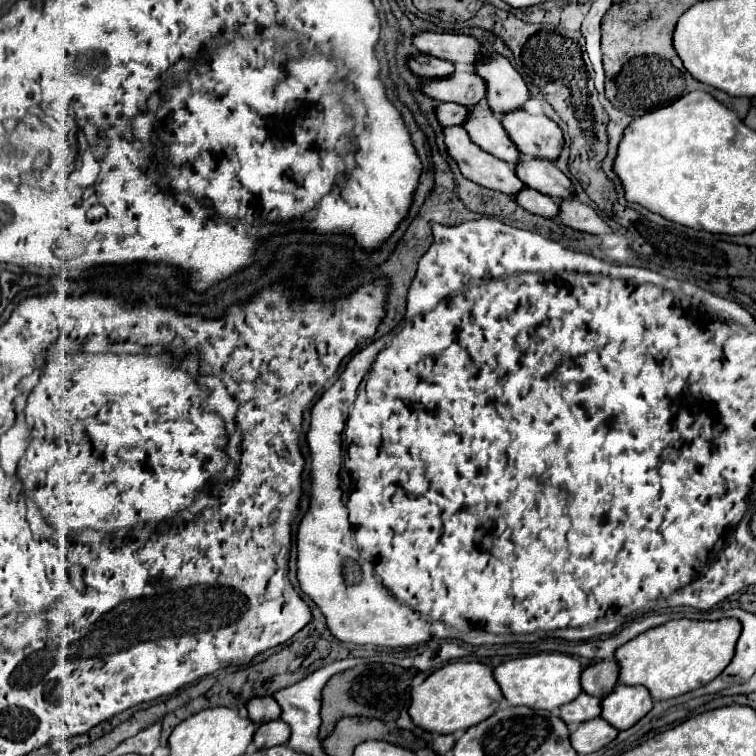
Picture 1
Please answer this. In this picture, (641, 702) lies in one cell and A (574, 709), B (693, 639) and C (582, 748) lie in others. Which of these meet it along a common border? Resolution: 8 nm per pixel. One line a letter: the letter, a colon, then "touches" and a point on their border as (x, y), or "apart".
A: touches (600, 706)
B: touches (639, 684)
C: touches (608, 722)

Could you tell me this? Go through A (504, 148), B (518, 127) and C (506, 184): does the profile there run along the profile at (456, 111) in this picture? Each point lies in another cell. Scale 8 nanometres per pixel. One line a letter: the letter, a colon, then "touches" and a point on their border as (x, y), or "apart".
A: touches (465, 117)
B: apart
C: touches (453, 125)

